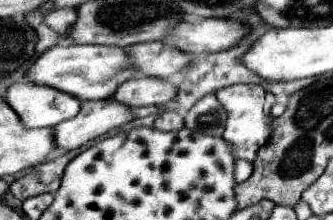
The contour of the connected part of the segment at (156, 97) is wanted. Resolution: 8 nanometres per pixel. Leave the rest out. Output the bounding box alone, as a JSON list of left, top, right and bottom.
[113,78,177,106]

